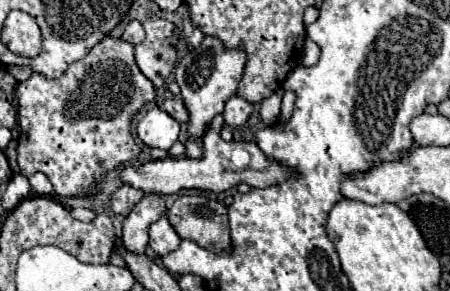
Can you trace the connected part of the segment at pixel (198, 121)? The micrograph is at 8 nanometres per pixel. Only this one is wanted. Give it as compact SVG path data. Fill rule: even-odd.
M204 37L204 41L200 43L198 49L186 53L186 57L178 63L176 67L176 81L182 89L182 99L184 105L188 109L190 121L188 121L188 139L200 139L210 121L222 113L224 103L236 95L238 83L242 79L242 69L244 69L244 53L240 53L238 49L226 51L220 41L216 41L214 37Z

